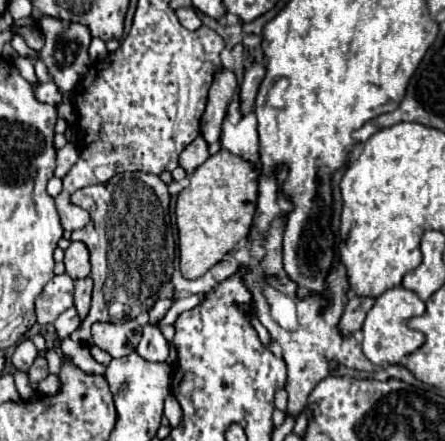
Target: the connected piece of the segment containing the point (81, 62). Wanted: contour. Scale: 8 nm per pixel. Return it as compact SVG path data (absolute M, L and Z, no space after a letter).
M32 17L32 21L40 27L40 31L44 33L46 41L44 41L44 47L42 47L42 61L48 65L50 69L50 75L54 79L54 83L58 85L60 91L72 91L80 85L84 73L88 71L88 65L90 65L90 57L88 57L88 47L90 47L90 41L92 41L92 35L90 35L90 29L82 23L70 23L70 21L60 21L60 19L54 19L54 17L40 17L38 21Z

